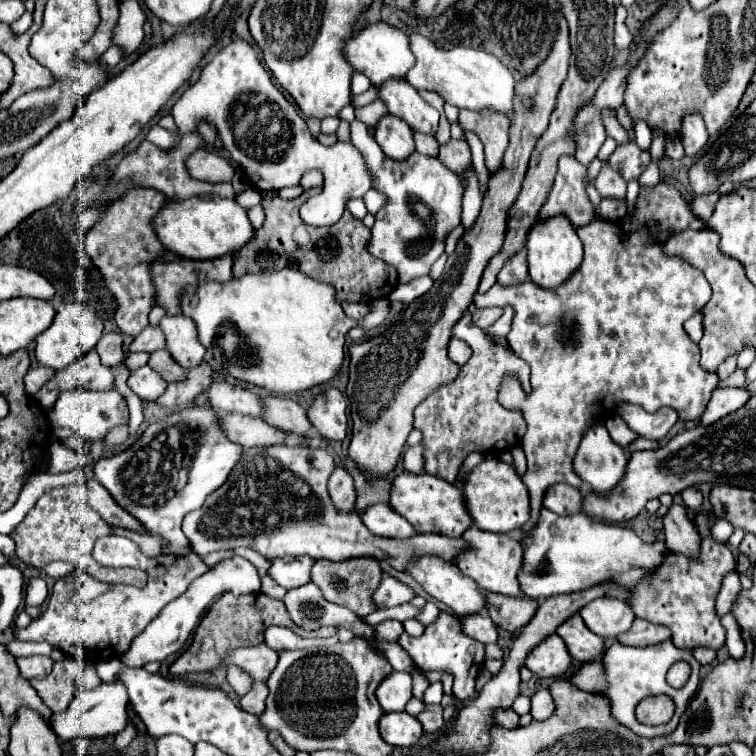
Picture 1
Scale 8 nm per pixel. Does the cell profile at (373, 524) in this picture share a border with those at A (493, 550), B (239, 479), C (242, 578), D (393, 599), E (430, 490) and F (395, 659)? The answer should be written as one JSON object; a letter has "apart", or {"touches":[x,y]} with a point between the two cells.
{"A":"apart","B":{"touches":[380,535]},"C":"apart","D":"apart","E":{"touches":[402,518]},"F":"apart"}

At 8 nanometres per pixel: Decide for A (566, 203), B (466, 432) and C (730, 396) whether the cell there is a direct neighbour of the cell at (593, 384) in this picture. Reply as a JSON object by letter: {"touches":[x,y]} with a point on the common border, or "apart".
{"A":{"touches":[588,223]},"B":{"touches":[523,361]},"C":{"touches":[707,402]}}

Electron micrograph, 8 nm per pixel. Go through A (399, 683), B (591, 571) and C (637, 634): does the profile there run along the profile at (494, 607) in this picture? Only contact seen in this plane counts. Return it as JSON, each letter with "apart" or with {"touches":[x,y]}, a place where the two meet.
{"A":"apart","B":{"touches":[529,598]},"C":"apart"}

